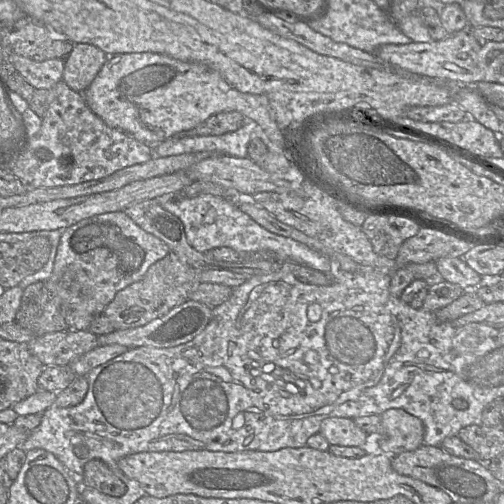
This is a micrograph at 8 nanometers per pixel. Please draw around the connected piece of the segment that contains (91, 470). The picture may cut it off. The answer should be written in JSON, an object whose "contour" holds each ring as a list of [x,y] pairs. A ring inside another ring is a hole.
{"contour":[[[98,459],[90,460],[85,464],[81,485],[113,497],[120,497],[127,491],[125,483],[103,461]]]}

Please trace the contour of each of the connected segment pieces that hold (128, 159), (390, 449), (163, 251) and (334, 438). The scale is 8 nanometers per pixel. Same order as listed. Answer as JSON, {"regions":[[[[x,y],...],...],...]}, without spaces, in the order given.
{"regions":[[[[61,80],[50,89],[50,104],[42,119],[40,131],[32,138],[22,152],[9,166],[8,170],[19,178],[28,188],[59,187],[75,185],[109,176],[123,168],[141,164],[153,157],[153,149],[130,135],[108,127],[88,107],[83,94],[67,86]]],[[[389,409],[381,414],[380,450],[388,455],[413,451],[423,445],[424,431],[424,424],[418,417],[403,409]]],[[[124,211],[107,212],[103,214],[98,214],[98,215],[94,215],[92,217],[83,219],[62,231],[62,236],[60,239],[60,243],[58,245],[58,250],[57,250],[57,255],[54,262],[53,271],[49,280],[46,282],[48,284],[48,288],[50,292],[59,298],[60,309],[62,307],[62,303],[66,303],[70,305],[78,305],[82,307],[84,310],[96,316],[104,312],[105,308],[114,299],[117,292],[124,289],[128,285],[141,280],[143,276],[145,275],[145,273],[147,272],[147,270],[149,269],[149,267],[153,265],[155,262],[157,262],[158,260],[164,258],[169,252],[170,252],[170,249],[166,243],[164,243],[161,239],[157,238],[156,236],[143,230]]],[[[344,417],[326,418],[321,423],[320,433],[330,445],[363,447],[368,434],[359,428],[354,419]]]]}

